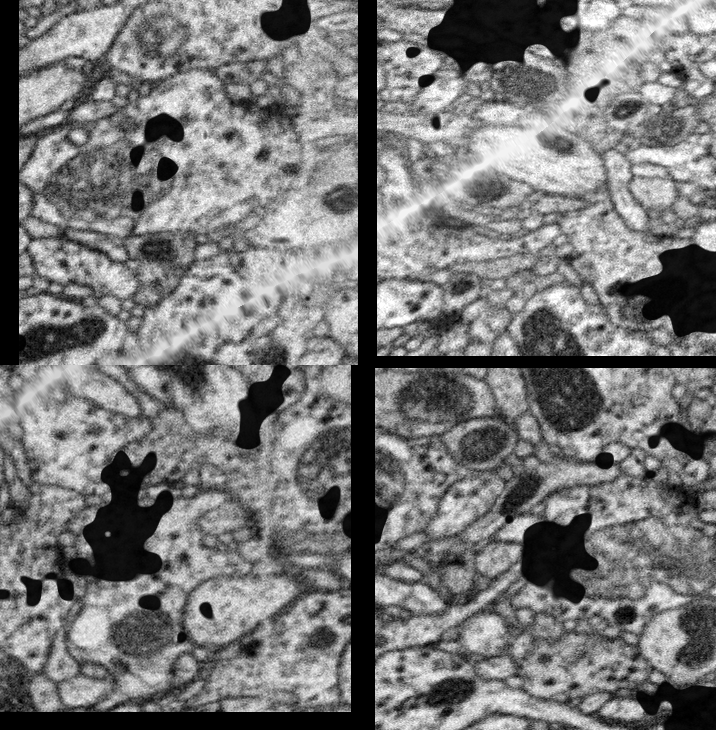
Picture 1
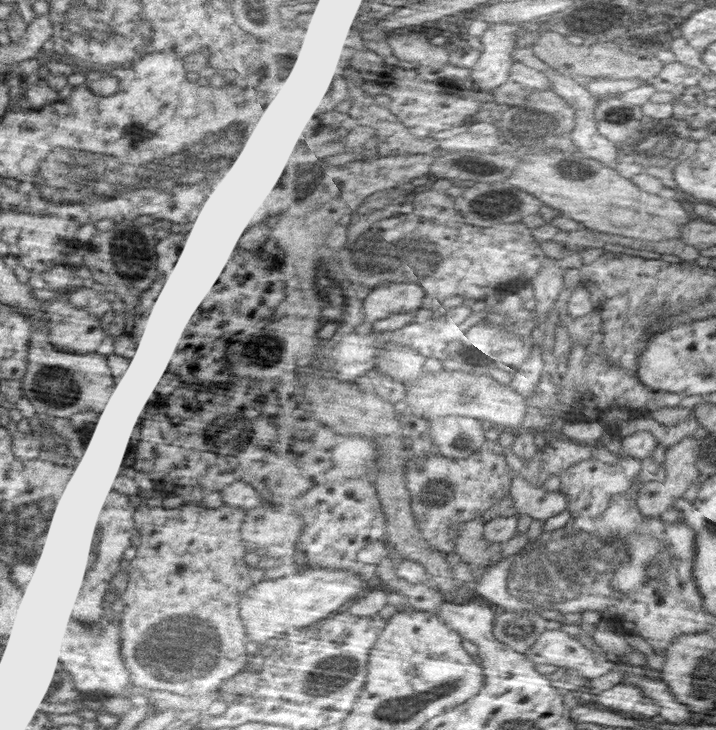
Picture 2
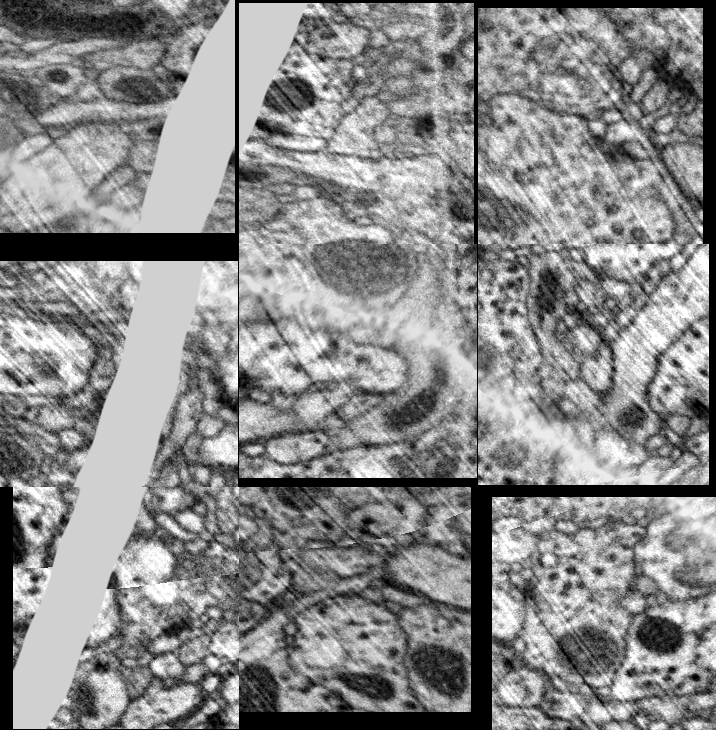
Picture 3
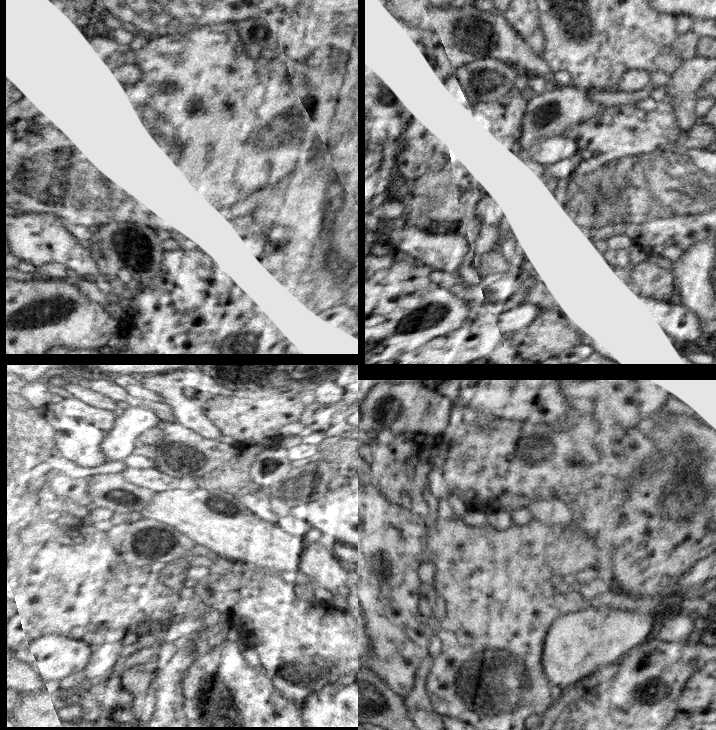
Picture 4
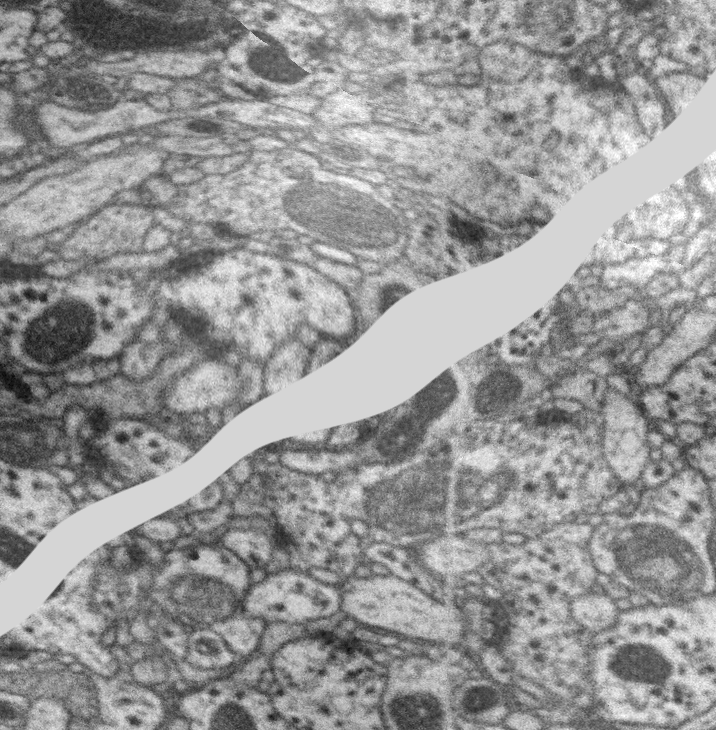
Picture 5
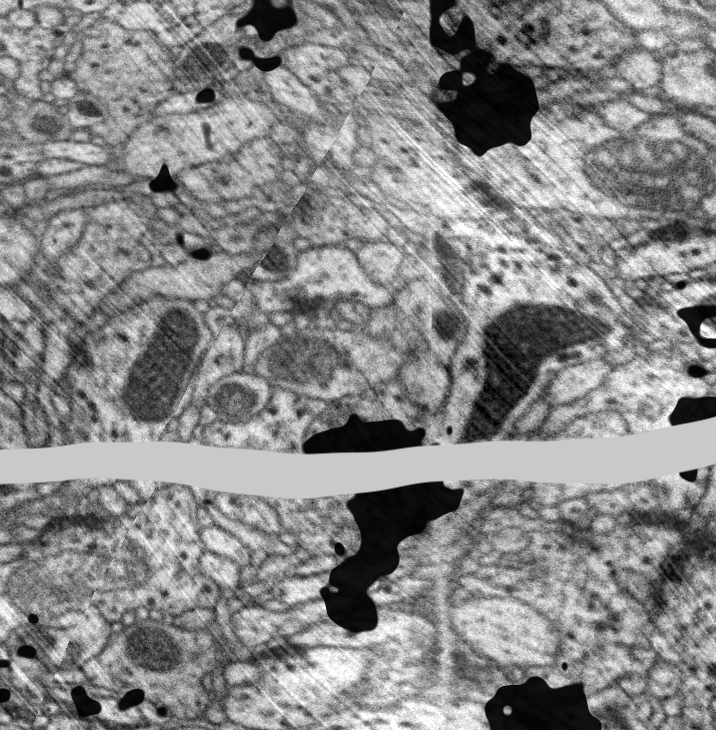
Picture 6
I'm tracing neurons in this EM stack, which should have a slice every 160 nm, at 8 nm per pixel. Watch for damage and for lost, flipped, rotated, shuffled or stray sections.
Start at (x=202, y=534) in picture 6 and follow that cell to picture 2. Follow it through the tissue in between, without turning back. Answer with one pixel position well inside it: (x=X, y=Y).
(x=529, y=500)

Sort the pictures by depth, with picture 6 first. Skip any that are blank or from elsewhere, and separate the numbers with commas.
6, 1, 4, 2, 3, 5

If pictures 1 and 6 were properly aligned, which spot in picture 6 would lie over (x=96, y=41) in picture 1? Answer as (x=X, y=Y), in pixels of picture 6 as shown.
(x=663, y=35)

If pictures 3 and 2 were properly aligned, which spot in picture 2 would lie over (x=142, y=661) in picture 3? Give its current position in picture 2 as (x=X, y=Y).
(x=652, y=653)

